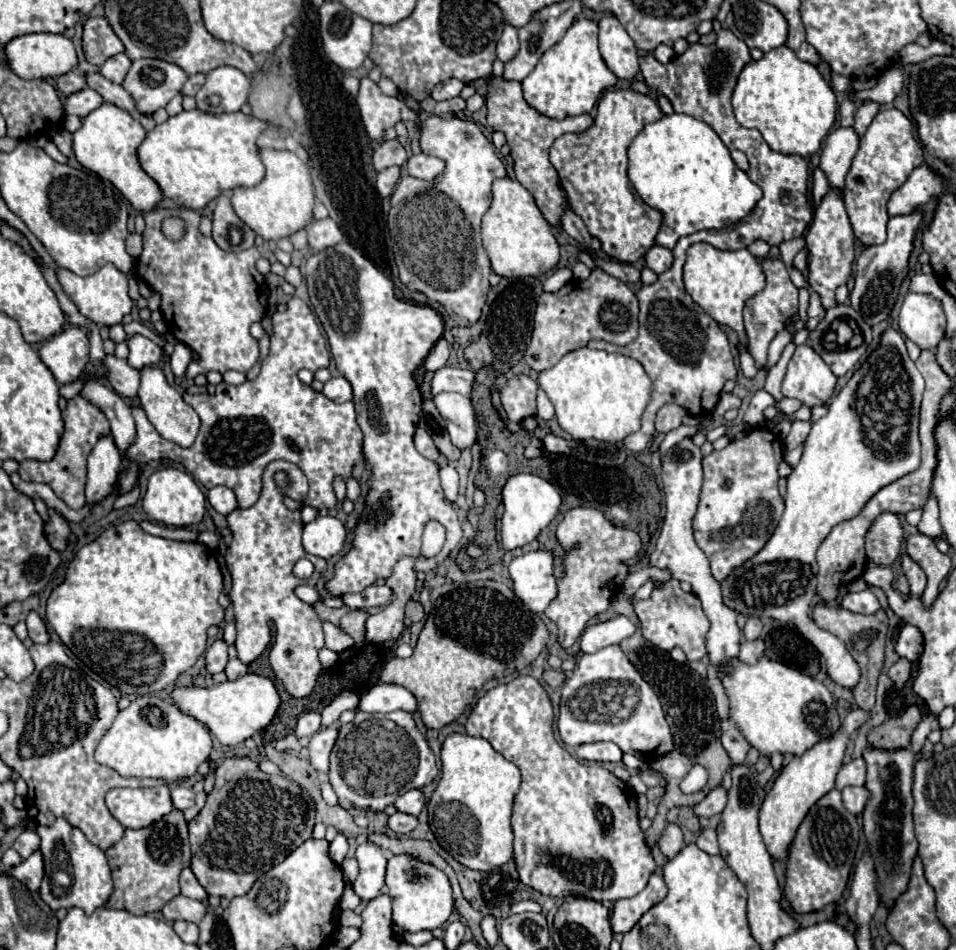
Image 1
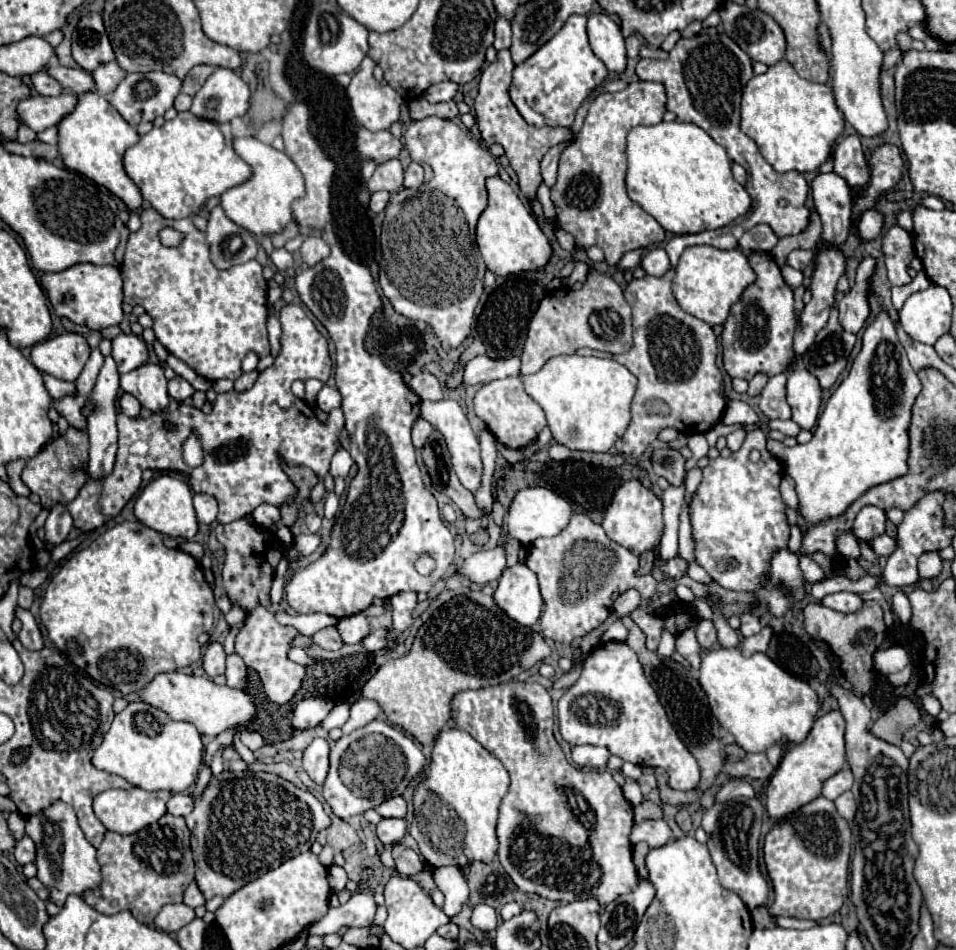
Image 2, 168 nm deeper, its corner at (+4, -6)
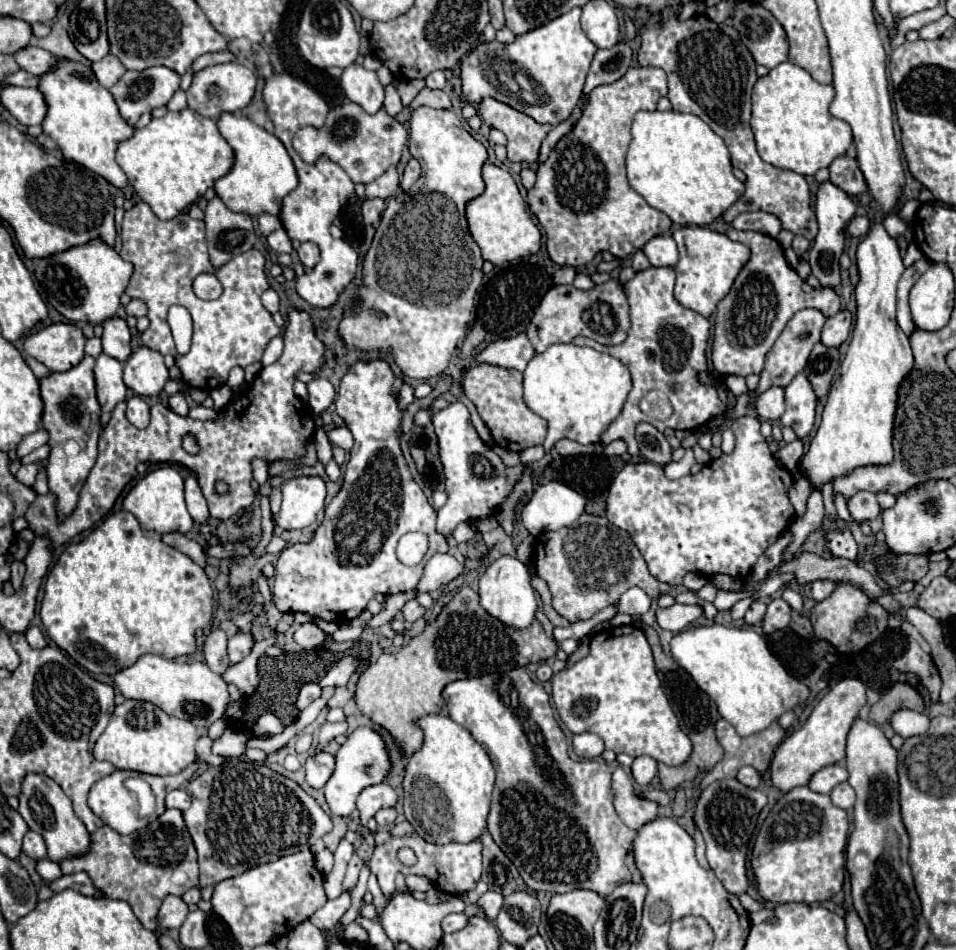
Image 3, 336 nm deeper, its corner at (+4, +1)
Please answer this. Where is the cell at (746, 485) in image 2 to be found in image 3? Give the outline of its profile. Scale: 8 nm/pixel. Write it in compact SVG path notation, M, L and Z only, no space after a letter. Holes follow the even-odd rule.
M741 417L731 429L737 433L735 451L707 463L697 475L667 479L657 463L641 461L625 465L609 489L607 519L635 539L659 581L681 585L689 571L707 579L717 573L745 579L765 549L787 531L787 519L789 525L793 521L795 509L787 497L787 477L793 475L777 467L759 433L759 419Z

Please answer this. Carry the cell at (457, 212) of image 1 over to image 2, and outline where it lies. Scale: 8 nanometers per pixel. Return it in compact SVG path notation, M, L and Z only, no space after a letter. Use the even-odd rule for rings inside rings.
M429 116L411 122L403 138L411 160L423 168L429 166L433 176L419 188L421 194L415 188L399 188L391 194L385 208L385 224L399 230L381 232L383 260L379 284L399 314L411 322L423 320L431 324L435 336L449 350L470 335L475 308L483 294L483 274L487 268L475 242L475 226L487 206L485 180L497 176L497 162L489 150L451 120Z

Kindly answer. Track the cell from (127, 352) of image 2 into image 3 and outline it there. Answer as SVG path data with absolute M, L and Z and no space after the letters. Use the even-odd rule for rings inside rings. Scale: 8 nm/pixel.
M121 317L107 319L103 323L101 343L103 343L103 353L119 361L125 361L131 355L131 333L129 333L125 319Z

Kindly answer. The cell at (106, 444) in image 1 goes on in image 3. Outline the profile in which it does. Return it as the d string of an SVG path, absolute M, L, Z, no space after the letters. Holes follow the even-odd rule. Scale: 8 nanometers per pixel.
M101 353L95 361L95 381L97 381L97 397L101 403L101 423L105 425L111 417L113 407L119 401L125 401L127 387L123 383L123 363Z

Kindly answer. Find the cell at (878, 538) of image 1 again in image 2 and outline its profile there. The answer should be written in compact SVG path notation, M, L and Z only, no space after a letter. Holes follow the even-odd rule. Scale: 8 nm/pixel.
M867 506L857 514L855 524L853 524L853 534L857 540L871 544L873 538L885 534L885 522L887 522L887 516L883 510L875 506Z

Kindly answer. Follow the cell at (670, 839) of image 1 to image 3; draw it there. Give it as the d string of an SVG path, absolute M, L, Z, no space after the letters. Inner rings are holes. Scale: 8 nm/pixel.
M617 767L613 773L611 791L613 791L615 811L629 829L637 831L639 827L657 817L657 803L635 795L633 779L621 767Z

